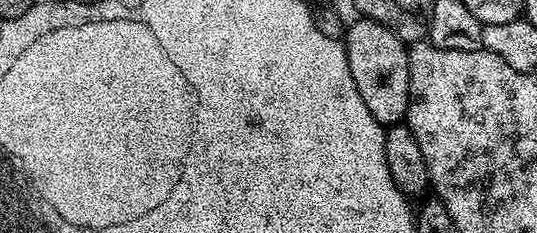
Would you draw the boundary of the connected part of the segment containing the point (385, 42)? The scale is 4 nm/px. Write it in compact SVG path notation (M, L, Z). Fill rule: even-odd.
M356 18L352 25L347 25L342 36L344 53L366 110L374 114L380 124L391 126L401 123L408 115L408 91L410 90L410 66L408 48L403 40L398 39L386 26L367 18Z

